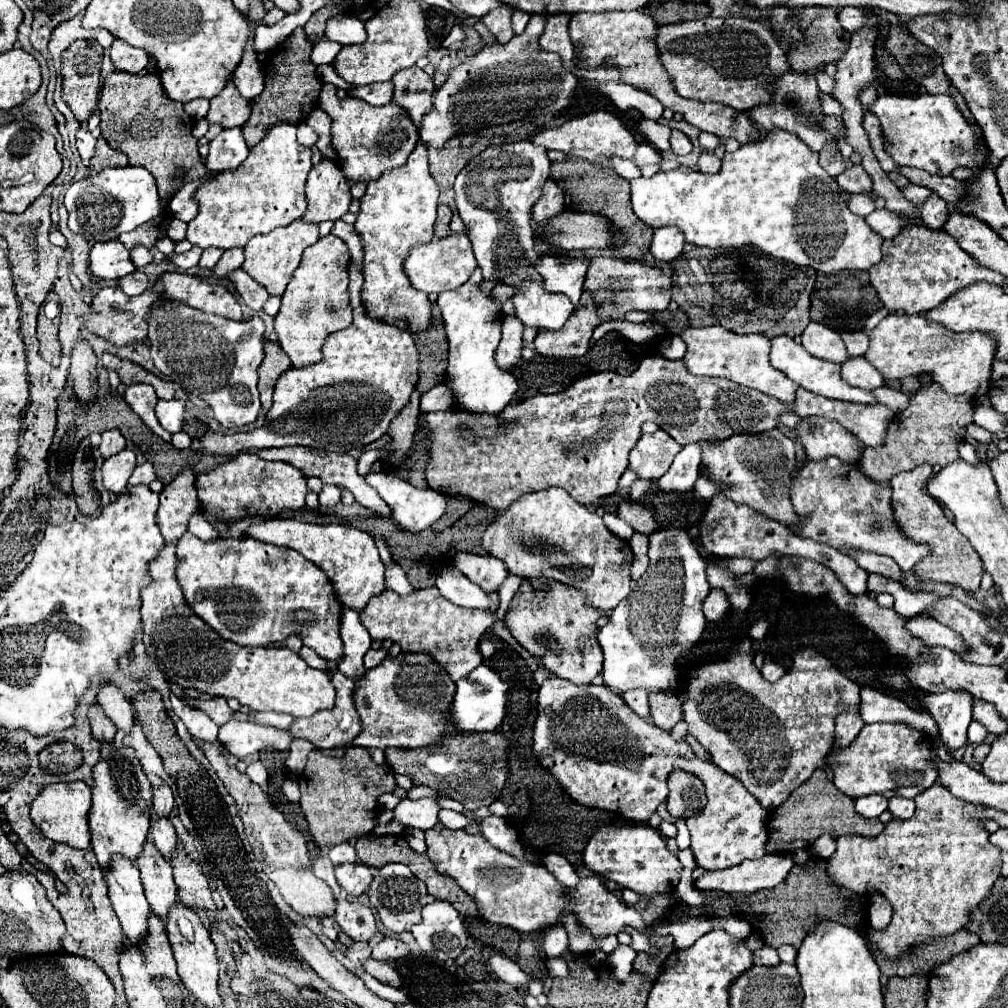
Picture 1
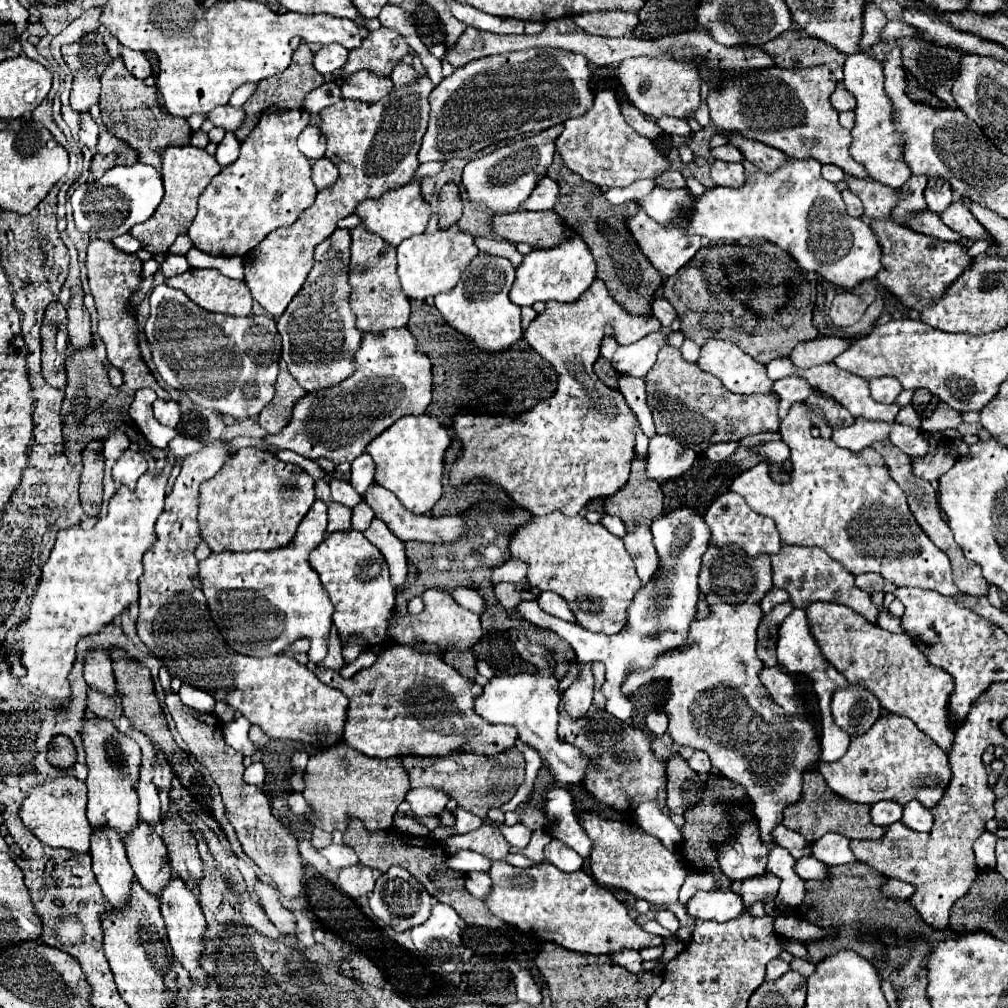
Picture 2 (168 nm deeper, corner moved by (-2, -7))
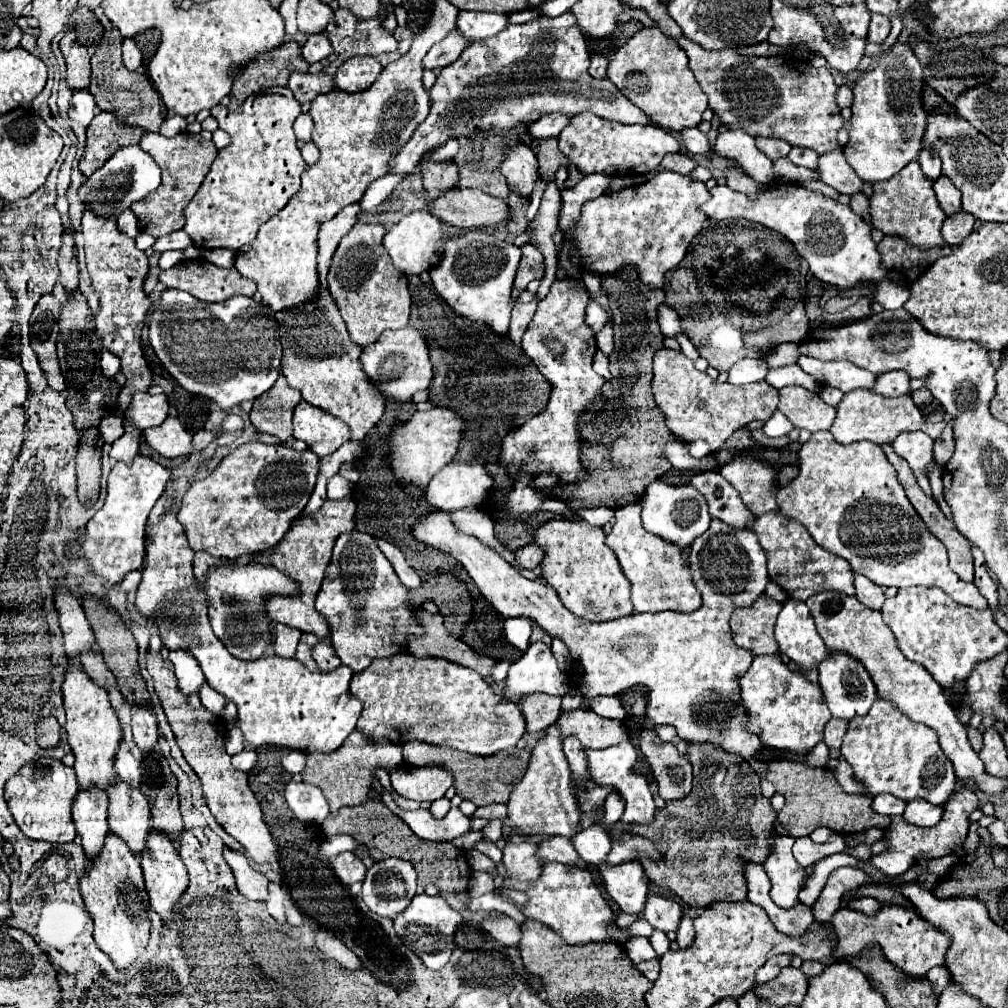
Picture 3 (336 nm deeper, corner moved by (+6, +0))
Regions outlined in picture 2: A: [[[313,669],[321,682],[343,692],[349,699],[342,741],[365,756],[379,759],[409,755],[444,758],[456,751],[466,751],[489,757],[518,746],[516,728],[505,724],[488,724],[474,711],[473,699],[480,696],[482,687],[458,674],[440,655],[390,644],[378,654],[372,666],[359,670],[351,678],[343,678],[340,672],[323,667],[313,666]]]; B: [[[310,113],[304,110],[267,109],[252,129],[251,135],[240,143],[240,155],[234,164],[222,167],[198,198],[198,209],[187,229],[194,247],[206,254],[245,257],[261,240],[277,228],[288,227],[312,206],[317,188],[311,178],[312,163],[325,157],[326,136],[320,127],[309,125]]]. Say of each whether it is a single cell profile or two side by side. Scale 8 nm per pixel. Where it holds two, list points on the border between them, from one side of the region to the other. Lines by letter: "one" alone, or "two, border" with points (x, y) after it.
A: one
B: two, border (308, 125), (298, 134), (296, 145), (312, 162)

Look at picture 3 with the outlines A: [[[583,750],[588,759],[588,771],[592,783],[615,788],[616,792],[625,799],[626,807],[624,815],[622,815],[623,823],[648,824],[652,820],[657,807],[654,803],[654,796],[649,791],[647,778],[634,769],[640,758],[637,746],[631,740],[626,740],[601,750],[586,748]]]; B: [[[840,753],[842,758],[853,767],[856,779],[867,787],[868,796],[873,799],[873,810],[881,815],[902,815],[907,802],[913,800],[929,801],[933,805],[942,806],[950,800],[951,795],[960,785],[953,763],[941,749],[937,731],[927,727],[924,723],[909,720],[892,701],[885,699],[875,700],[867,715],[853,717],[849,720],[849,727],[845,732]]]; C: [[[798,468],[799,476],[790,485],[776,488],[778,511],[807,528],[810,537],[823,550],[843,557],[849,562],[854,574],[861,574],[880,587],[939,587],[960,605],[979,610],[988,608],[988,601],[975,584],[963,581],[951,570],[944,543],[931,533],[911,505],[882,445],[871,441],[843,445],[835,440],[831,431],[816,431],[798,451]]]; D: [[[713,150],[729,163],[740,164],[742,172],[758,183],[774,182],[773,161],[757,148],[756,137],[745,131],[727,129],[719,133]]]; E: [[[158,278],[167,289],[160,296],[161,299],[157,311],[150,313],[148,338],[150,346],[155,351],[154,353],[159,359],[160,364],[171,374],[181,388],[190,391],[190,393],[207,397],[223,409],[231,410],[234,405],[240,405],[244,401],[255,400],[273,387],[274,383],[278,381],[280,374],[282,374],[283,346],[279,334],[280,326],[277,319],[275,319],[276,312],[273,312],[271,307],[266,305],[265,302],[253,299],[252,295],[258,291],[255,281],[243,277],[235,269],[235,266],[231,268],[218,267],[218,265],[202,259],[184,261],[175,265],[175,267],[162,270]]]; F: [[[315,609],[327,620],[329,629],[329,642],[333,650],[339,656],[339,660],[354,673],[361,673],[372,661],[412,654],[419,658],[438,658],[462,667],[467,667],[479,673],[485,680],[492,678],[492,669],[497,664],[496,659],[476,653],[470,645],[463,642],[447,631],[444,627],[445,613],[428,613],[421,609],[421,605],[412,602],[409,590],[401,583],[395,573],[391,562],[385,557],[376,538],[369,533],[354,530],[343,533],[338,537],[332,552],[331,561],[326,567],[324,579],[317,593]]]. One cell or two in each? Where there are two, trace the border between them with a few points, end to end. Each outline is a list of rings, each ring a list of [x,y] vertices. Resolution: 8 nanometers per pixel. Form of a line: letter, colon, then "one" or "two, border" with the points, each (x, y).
A: one
B: two, border (872, 798), (876, 794), (890, 793), (902, 798), (906, 802)
C: one
D: one
E: two, border (167, 288), (184, 290), (200, 300), (213, 302), (225, 300), (236, 294), (251, 297)
F: two, border (421, 609), (417, 613), (417, 620), (422, 627), (423, 633), (409, 642), (410, 653)

